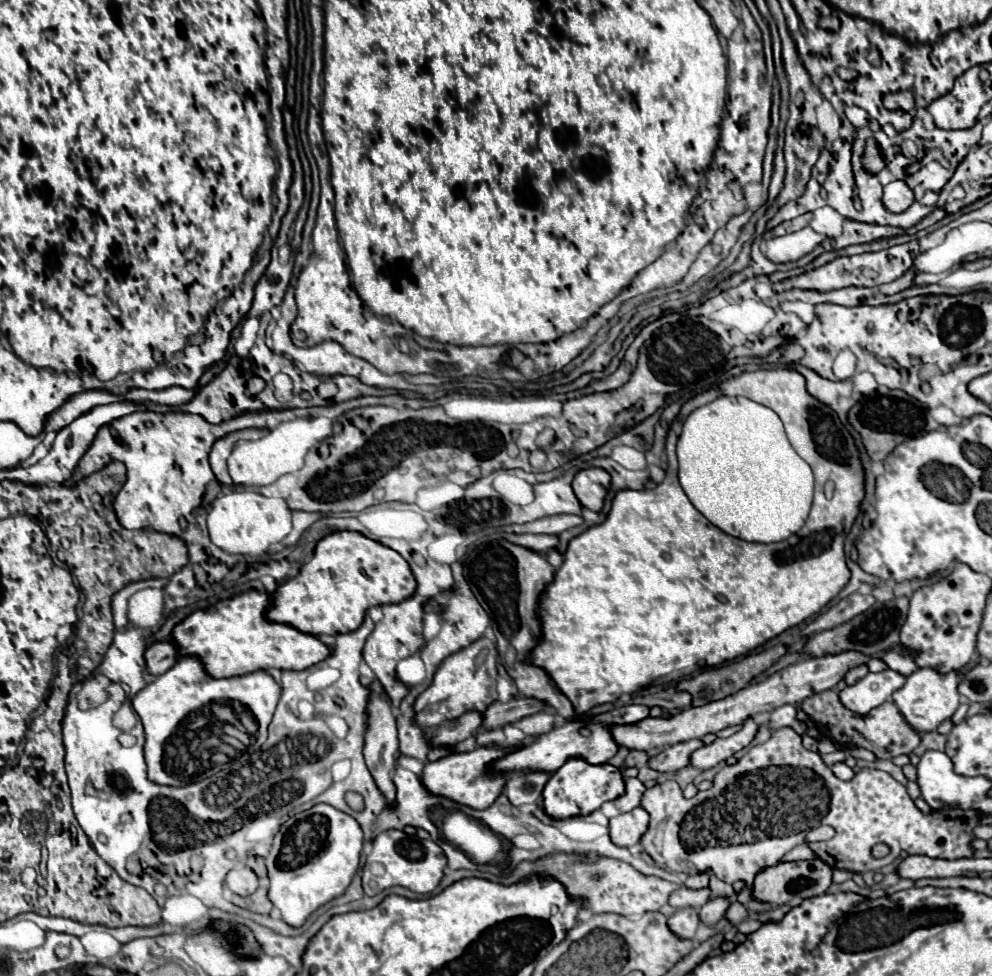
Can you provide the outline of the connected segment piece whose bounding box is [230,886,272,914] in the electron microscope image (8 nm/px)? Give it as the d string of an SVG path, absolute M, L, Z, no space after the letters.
M260 886L252 896L246 896L246 898L240 898L240 896L232 896L230 902L240 906L240 908L246 908L246 910L252 910L252 912L258 912L258 914L270 914L272 910L272 902L268 900L266 896L266 888Z

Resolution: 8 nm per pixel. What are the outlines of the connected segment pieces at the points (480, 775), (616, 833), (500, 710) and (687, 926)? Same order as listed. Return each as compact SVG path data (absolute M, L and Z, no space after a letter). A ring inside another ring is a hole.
M476 748L472 752L452 752L436 762L428 762L422 770L422 784L424 788L434 794L434 796L444 796L456 804L464 804L470 806L474 810L484 810L488 808L500 794L502 786L504 786L504 776L502 774L492 774L490 772L490 762L504 756L506 752L510 752L514 748L506 748L506 750L498 750L498 748Z
M634 808L632 812L618 814L610 820L610 840L616 846L630 848L640 842L640 836L648 830L648 812L644 808Z
M524 696L510 700L510 702L496 702L492 704L484 714L482 714L482 730L492 730L492 728L502 728L506 724L512 724L524 716L536 714L540 710L548 710L546 704L540 704L540 700L524 700Z
M682 908L674 916L668 918L670 932L682 940L692 940L698 926L700 926L700 918L694 908Z

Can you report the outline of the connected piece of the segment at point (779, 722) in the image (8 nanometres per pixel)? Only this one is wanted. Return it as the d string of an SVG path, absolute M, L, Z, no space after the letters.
M780 706L780 708L776 708L770 714L770 718L768 718L768 728L770 730L778 730L778 728L788 726L788 728L794 728L798 734L803 735L805 728L797 721L796 713L797 709L794 706Z

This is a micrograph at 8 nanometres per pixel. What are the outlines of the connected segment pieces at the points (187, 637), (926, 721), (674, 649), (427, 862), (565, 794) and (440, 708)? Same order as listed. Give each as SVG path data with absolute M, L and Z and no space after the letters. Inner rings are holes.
M244 592L238 596L232 596L228 600L220 600L214 606L206 608L206 610L196 610L192 614L188 614L182 622L178 622L172 632L170 632L170 640L176 646L176 652L180 656L194 656L202 662L204 670L212 676L212 678L230 678L230 676L242 676L248 672L256 672L256 670L268 670L268 668L280 668L280 670L306 670L318 662L322 662L330 648L326 644L322 644L316 636L304 634L292 626L286 624L276 624L264 618L264 612L270 608L270 596L266 592Z
M918 668L912 676L906 678L906 684L892 694L892 700L898 706L904 720L918 734L924 734L924 732L936 730L946 718L950 718L956 712L956 708L960 706L960 694L956 688L958 688L958 674L956 672L940 674L932 668Z
M774 368L774 370L758 370L758 372L744 372L740 376L734 376L726 382L720 384L720 390L724 396L746 396L758 404L764 404L768 408L772 408L788 434L788 440L792 442L792 448L810 464L812 472L814 472L814 500L812 500L812 510L808 514L808 520L804 524L804 528L800 528L796 534L792 534L790 538L778 542L778 544L754 544L754 542L744 542L740 538L728 536L726 532L722 532L720 528L716 528L714 524L710 524L686 498L680 482L678 482L678 474L676 474L676 464L674 464L674 456L670 454L670 466L666 468L666 478L662 484L658 484L652 490L624 490L618 492L612 500L612 510L608 514L608 518L598 524L588 528L586 532L582 532L580 536L576 536L574 540L570 540L568 550L564 554L564 564L558 568L554 580L544 588L544 592L540 594L538 600L538 618L540 618L540 626L542 626L542 634L540 634L540 644L536 644L530 652L532 656L532 664L540 666L542 670L548 672L548 676L556 682L556 686L560 688L560 692L574 704L576 712L584 714L590 712L590 708L598 706L598 704L606 704L606 702L614 702L620 694L636 694L644 688L650 686L658 686L658 684L666 684L672 680L678 680L678 676L688 676L692 672L698 672L700 666L702 668L712 668L712 666L720 666L722 662L734 660L738 656L748 654L750 650L754 650L756 646L762 646L764 642L768 642L770 638L782 634L784 630L804 622L806 618L810 618L812 614L818 614L850 580L850 570L846 570L846 558L844 558L844 538L848 536L854 518L858 516L858 506L864 498L864 470L858 458L858 448L854 446L852 436L848 434L848 430L840 424L838 416L824 404L820 404L818 400L812 400L812 396L808 396L806 392L806 384L804 378L790 368ZM826 482L834 482L834 492L830 498L826 498L824 486Z
M398 830L382 832L374 840L372 852L366 858L362 870L362 888L366 896L376 896L392 886L404 886L412 892L428 894L440 884L444 868L446 868L446 854L436 842L420 840L418 836L406 836L404 832Z
M568 760L546 782L544 792L542 792L542 806L548 816L562 820L568 816L586 816L586 814L598 810L604 802L616 800L622 794L624 794L624 780L622 780L622 774L618 768L614 768L610 764L592 766L584 760Z
M486 636L470 644L468 648L448 656L436 670L430 688L426 688L414 700L414 724L418 728L438 726L444 720L454 720L466 712L484 712L492 702L498 700L496 696L496 664L498 664L498 650L492 640Z

